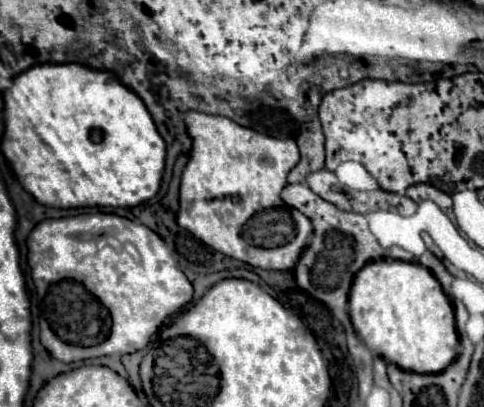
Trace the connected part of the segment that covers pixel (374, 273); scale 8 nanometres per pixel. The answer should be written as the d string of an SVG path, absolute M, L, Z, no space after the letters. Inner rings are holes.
M382 259L366 263L350 289L350 319L368 349L414 373L438 373L458 355L454 309L438 279L420 263Z

